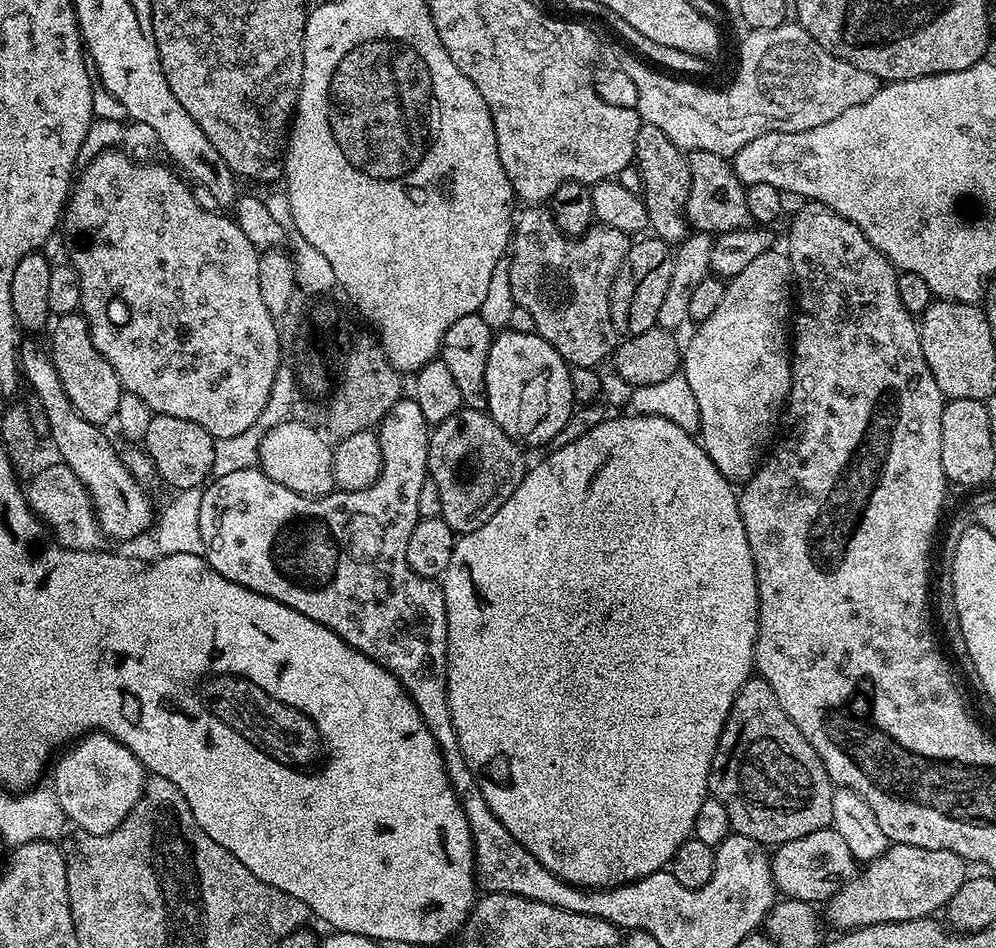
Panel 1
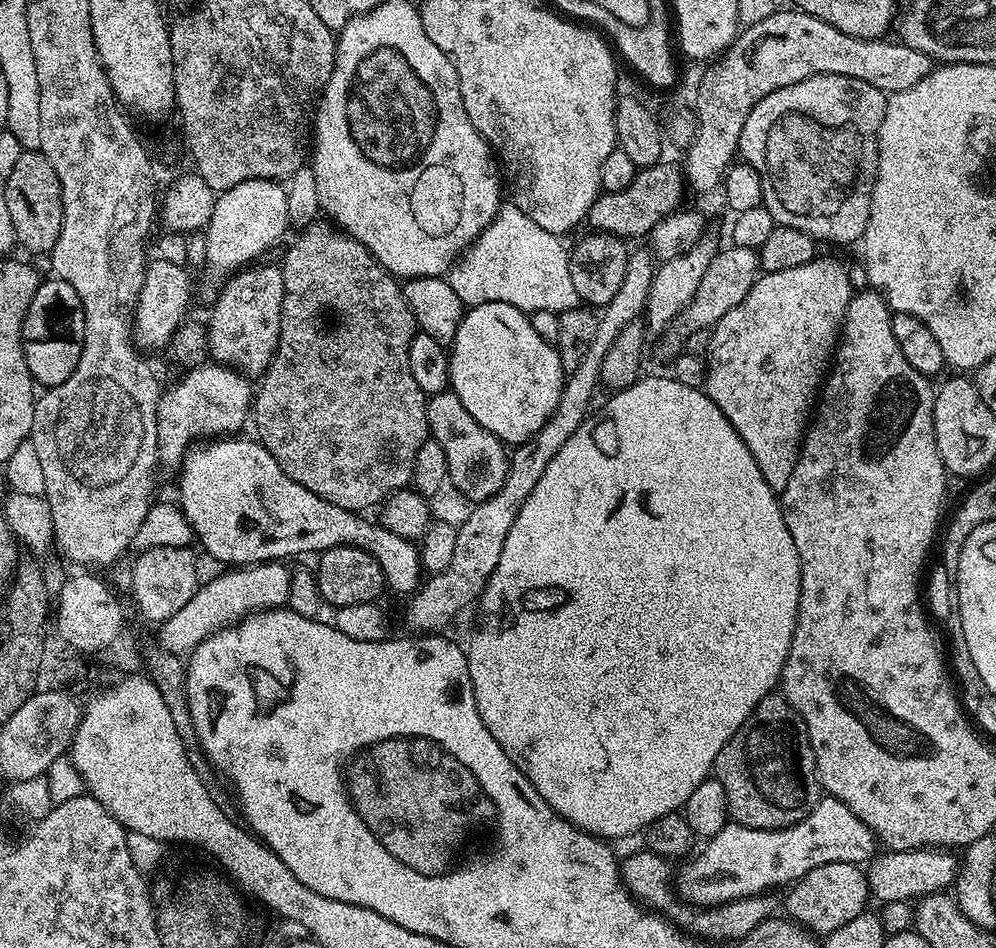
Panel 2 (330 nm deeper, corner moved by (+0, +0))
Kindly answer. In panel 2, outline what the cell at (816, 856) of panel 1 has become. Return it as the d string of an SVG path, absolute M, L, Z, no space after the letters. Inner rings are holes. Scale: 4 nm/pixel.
M915 848L914 850L881 851L866 864L868 891L880 899L881 905L903 900L915 902L921 896L951 889L960 872L960 860L957 853L943 848Z

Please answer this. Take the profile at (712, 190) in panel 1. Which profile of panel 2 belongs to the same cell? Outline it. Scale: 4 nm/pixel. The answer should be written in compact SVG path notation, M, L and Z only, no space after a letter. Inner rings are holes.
M661 162L649 168L639 169L634 182L630 182L626 190L601 191L594 206L590 206L588 211L587 227L590 226L589 229L598 232L609 232L610 235L621 238L647 237L658 221L683 205L680 203L684 200L684 192L686 193L686 177L677 165L675 168L672 164Z

